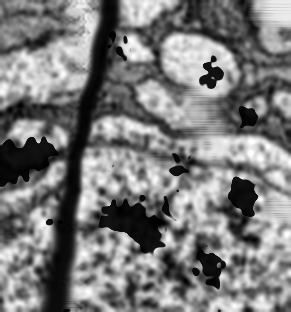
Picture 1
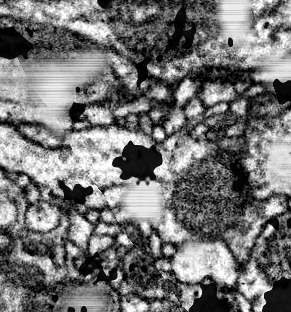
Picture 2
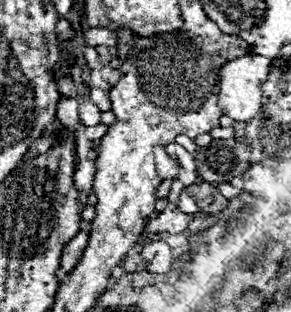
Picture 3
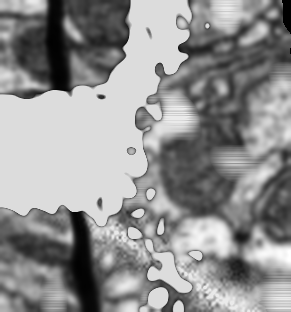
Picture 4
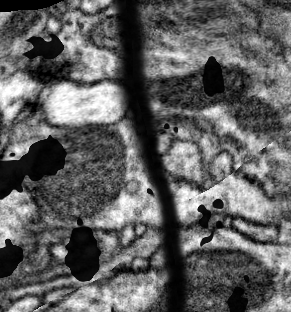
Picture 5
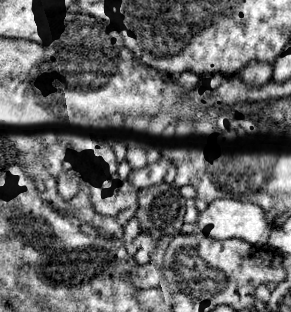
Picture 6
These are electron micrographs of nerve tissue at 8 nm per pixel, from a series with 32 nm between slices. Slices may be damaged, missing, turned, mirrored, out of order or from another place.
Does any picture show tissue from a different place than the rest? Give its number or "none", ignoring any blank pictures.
1

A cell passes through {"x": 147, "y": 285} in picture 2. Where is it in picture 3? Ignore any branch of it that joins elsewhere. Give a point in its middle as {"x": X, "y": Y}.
{"x": 217, "y": 161}

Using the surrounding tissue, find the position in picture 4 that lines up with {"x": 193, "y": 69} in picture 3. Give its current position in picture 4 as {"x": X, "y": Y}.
{"x": 210, "y": 184}

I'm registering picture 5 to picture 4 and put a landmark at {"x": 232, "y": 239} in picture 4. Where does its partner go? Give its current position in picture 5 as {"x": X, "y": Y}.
{"x": 44, "y": 105}

